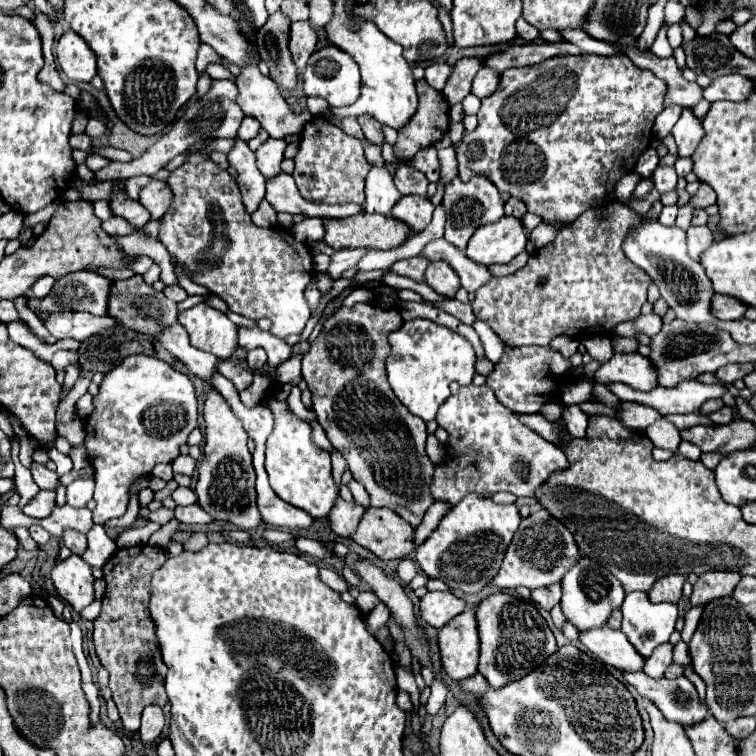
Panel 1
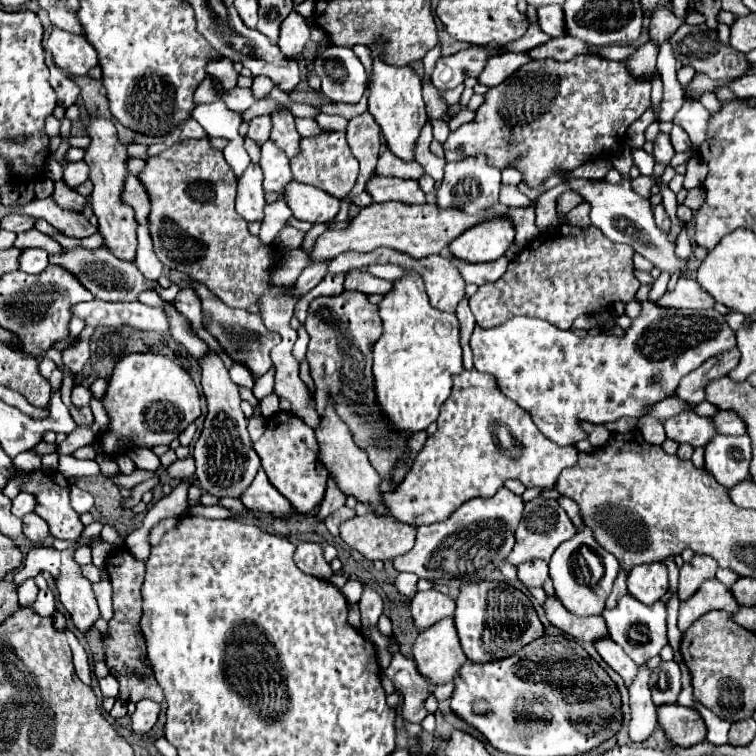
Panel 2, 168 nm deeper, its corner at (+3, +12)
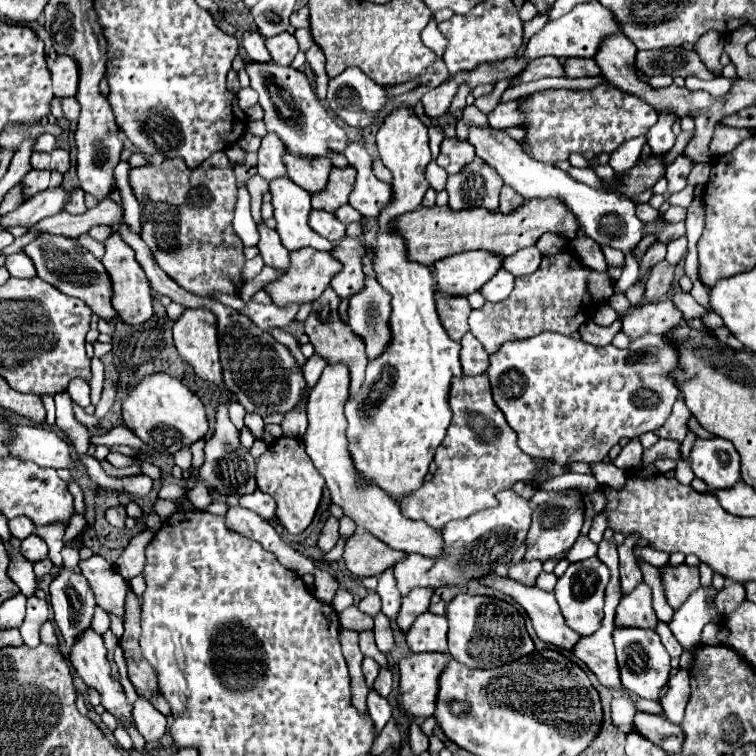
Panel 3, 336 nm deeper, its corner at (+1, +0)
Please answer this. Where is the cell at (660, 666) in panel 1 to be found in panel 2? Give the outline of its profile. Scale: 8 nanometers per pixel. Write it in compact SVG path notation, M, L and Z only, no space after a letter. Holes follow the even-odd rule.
M646 664L638 668L638 676L634 678L632 686L628 688L630 692L630 710L632 710L632 720L628 724L628 736L632 742L642 744L644 740L650 738L650 734L656 728L656 706L652 702L650 690L646 686L650 678L650 670L646 670Z

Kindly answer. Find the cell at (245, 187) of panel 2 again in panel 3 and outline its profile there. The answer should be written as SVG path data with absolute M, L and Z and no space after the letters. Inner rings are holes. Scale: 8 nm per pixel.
M260 222L256 228L260 234L258 248L260 248L260 254L266 262L266 266L276 266L276 268L286 272L288 270L288 250L284 248L278 232L270 230L264 222Z

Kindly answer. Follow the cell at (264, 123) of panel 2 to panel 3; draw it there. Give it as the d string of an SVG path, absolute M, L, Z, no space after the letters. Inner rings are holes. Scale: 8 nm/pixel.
M268 132L262 138L262 144L258 148L258 174L262 178L272 180L276 176L286 174L286 166L282 162L282 152L284 152L284 144L280 144L280 138L272 136L272 132Z

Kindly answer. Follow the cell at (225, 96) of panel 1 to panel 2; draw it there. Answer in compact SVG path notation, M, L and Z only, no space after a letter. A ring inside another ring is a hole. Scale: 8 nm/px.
M80 160L80 162L72 162L66 166L64 170L64 184L68 188L78 188L84 180L88 180L88 168L86 168L86 162Z

